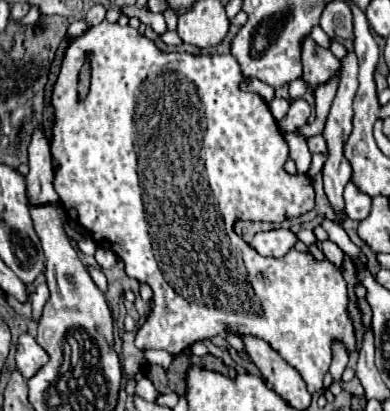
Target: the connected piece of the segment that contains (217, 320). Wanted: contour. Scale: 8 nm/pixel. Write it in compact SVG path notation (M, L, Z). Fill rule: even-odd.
M101 21L99 25L89 27L81 37L73 39L65 51L61 71L53 85L53 141L51 141L51 157L53 157L53 173L55 181L53 187L59 195L59 201L69 215L69 219L83 225L95 243L103 249L113 251L123 263L129 277L135 277L139 283L147 283L153 289L153 303L151 313L143 327L179 327L179 333L159 333L159 349L169 353L181 353L189 349L195 341L205 341L219 335L219 327L245 327L245 333L265 339L289 365L293 365L305 379L308 391L313 394L321 391L323 377L329 371L331 357L333 357L333 341L341 341L347 353L357 351L355 339L355 325L347 311L349 295L347 283L335 265L327 259L317 261L313 255L283 255L279 259L261 257L261 255L239 255L239 237L233 231L233 223L237 219L253 219L253 221L287 221L293 217L301 217L315 207L315 191L311 177L305 173L287 173L283 169L289 147L283 135L279 133L279 125L273 119L267 101L263 101L255 93L245 93L239 89L239 83L245 77L239 71L239 63L233 55L191 55L191 53L163 53L155 47L153 41L139 35L133 27L121 27L119 23ZM89 59L91 65L91 89L85 99L79 99L79 71L81 65Z

